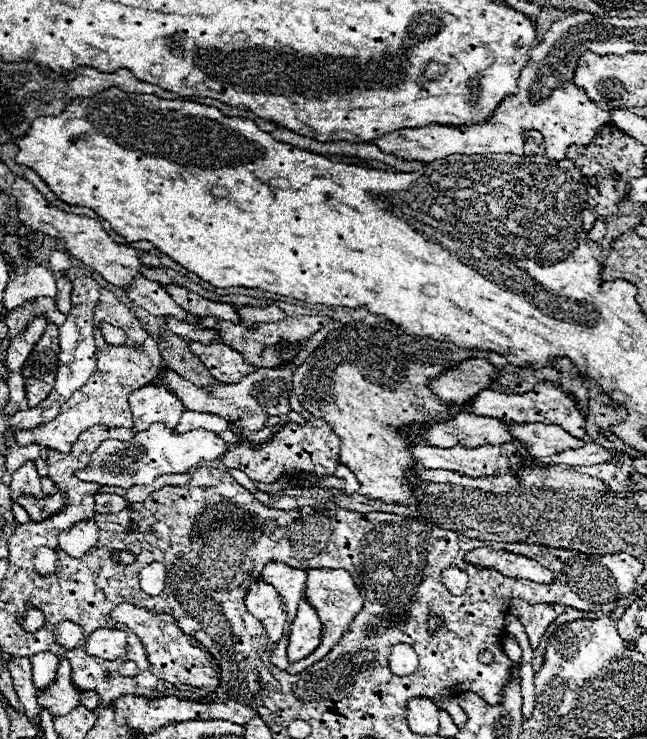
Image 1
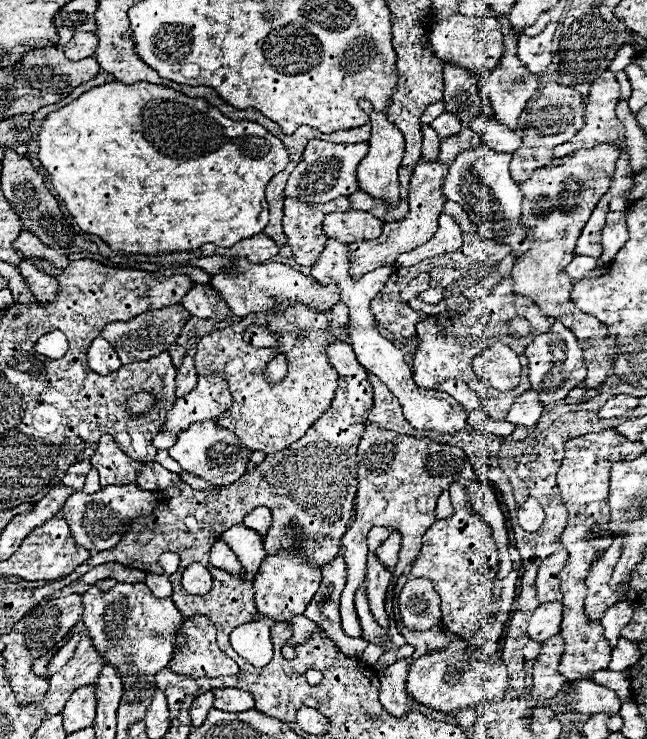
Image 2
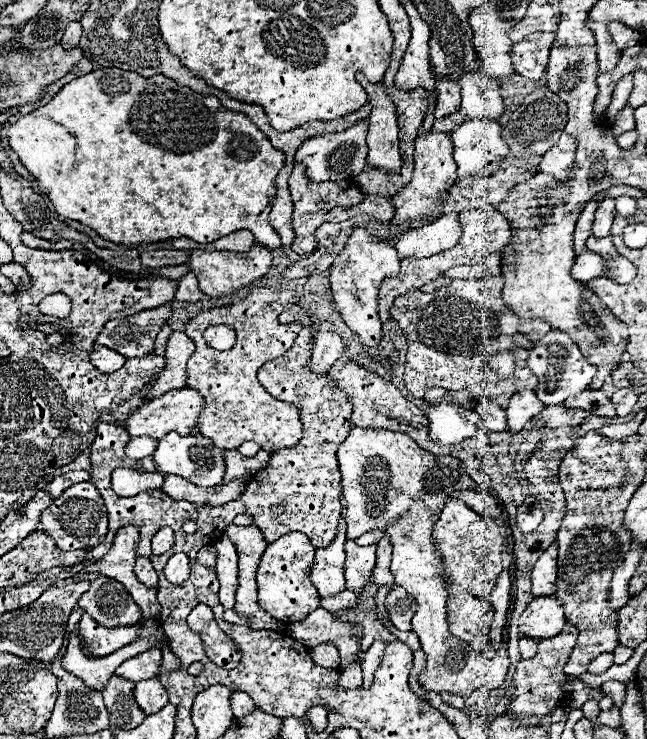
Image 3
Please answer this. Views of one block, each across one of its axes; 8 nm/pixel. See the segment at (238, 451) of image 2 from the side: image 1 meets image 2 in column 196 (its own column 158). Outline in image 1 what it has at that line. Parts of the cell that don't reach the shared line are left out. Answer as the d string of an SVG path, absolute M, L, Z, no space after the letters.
M162 422L152 424L144 432L136 432L132 440L120 442L120 440L106 440L98 446L98 450L92 454L90 466L86 470L76 472L76 476L84 478L84 482L98 482L108 486L120 486L120 488L132 488L132 486L146 486L152 484L162 474L186 474L190 468L198 468L206 462L220 460L228 450L228 444L210 430L190 430L184 434L176 434L174 430L166 428Z

